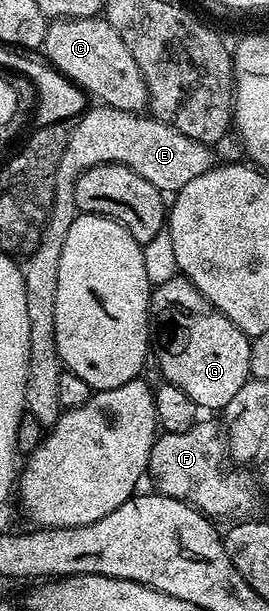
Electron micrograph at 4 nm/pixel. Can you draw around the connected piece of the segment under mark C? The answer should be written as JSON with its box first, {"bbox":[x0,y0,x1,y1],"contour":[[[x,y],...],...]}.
{"bbox":[41,16,148,113],"contour":[[[102,16],[60,17],[52,20],[47,26],[41,53],[96,102],[129,113],[148,108],[147,84],[137,67],[137,59],[129,55],[129,47],[125,47],[119,32]]]}

